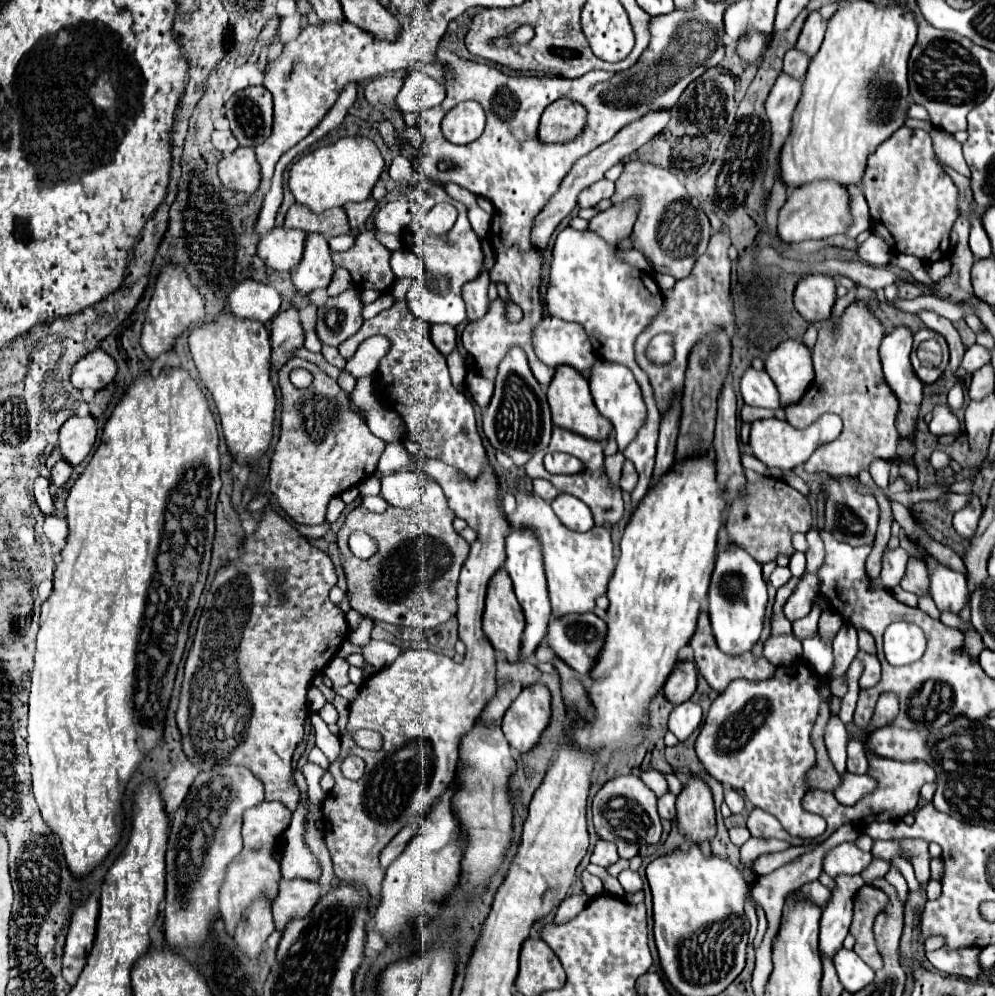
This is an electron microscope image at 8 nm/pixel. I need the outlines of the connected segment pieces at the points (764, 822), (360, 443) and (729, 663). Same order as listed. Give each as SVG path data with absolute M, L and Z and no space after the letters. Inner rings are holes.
M754 809L748 817L748 831L754 835L754 837L760 837L760 839L782 839L782 841L788 841L790 845L800 845L802 841L800 839L794 839L790 837L784 827L780 825L780 821L762 811L762 809Z
M290 359L280 369L280 389L282 389L282 433L280 441L276 445L272 463L270 463L270 491L276 495L278 505L296 521L304 525L318 525L326 519L326 505L332 497L340 495L342 491L358 485L362 479L370 477L376 471L378 459L386 447L382 439L378 439L362 419L358 411L352 409L348 393L338 385L336 379L328 377L324 371L320 371L314 363L304 359ZM304 367L314 375L314 381L308 389L296 389L288 375L292 369Z
M706 605L704 609L700 611L698 615L698 627L696 627L696 633L692 635L692 641L690 641L690 647L694 649L694 663L698 667L698 673L708 681L708 685L722 693L734 679L740 679L741 677L751 681L760 681L770 679L776 671L776 665L768 663L764 657L754 657L752 653L742 653L738 657L730 657L726 653L722 653L714 641L714 635L712 635L712 629L710 629L710 619L708 619L708 611L706 611Z

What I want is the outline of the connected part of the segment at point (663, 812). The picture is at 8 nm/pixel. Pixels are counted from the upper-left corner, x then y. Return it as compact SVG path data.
M666 793L662 797L658 797L658 813L664 819L674 819L676 815L676 795L674 793Z

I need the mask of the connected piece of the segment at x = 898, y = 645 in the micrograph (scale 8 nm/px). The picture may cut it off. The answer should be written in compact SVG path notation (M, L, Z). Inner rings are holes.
M892 623L884 633L884 653L890 665L908 665L926 651L926 635L914 623Z

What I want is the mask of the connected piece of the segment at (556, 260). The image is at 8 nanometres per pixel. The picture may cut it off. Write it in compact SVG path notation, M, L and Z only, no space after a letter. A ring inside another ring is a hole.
M566 227L562 233L558 233L558 239L552 249L550 283L546 289L546 311L554 317L580 323L586 329L586 335L596 355L606 361L626 365L634 373L642 389L642 397L648 409L646 423L642 425L634 441L624 449L626 459L630 459L638 471L638 485L632 491L632 509L636 509L650 489L660 415L652 397L650 381L634 361L634 341L646 329L652 317L662 309L662 293L650 273L634 269L616 259L618 251L630 249L630 239L624 241L628 241L628 247L610 247L590 231L574 231L572 227Z

